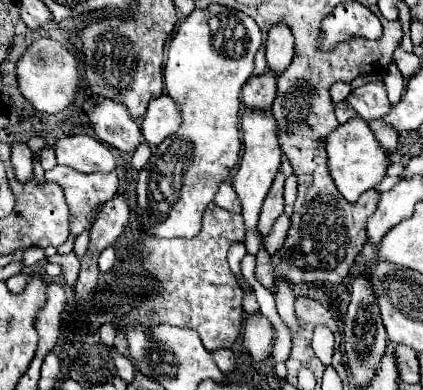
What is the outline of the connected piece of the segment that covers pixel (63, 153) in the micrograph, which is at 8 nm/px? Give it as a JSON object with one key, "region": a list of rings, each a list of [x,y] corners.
{"region":[[[71,135],[55,143],[57,163],[73,167],[81,173],[109,173],[115,169],[113,153],[89,135]]]}

